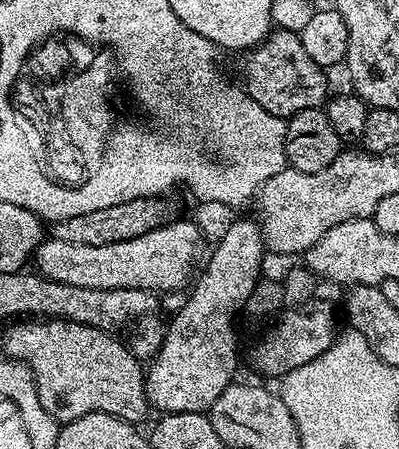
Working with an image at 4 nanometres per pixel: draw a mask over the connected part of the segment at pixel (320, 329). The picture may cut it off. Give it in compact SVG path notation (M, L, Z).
M313 299L305 305L293 305L283 310L280 322L252 349L252 365L264 377L283 378L285 373L306 367L322 351L330 348L338 336L336 313L328 301Z

